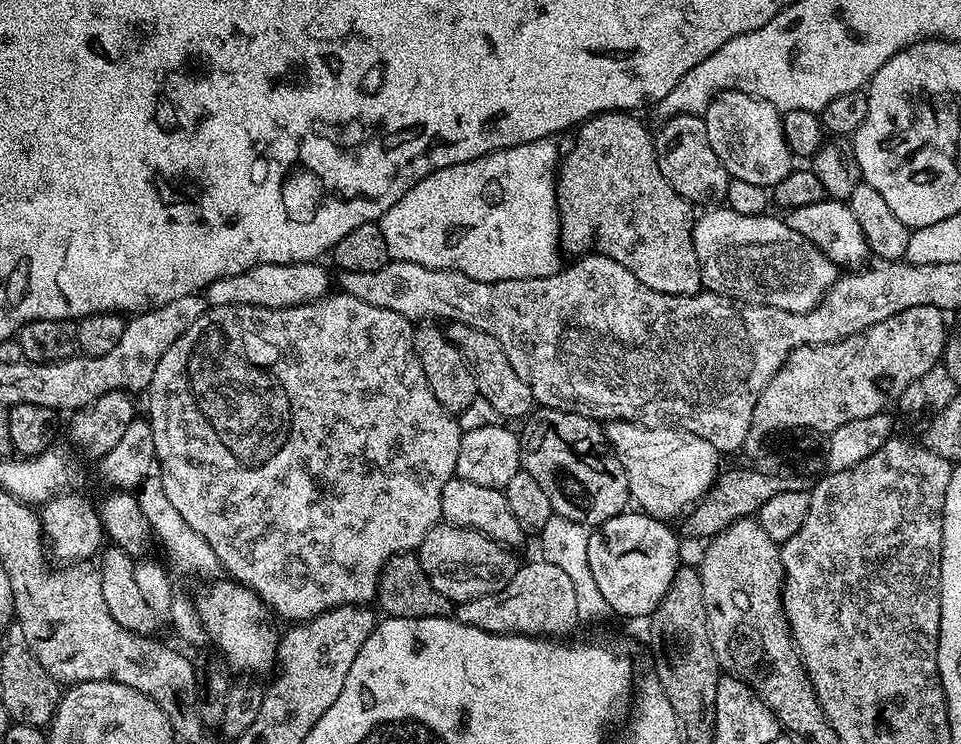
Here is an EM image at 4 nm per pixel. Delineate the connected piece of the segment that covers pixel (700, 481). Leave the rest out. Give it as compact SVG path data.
M613 420L607 425L606 440L616 451L615 459L628 479L628 494L634 504L636 500L635 507L657 520L668 522L671 516L687 513L712 489L712 483L722 471L721 453L706 438L698 438L681 428L642 428L624 420Z

